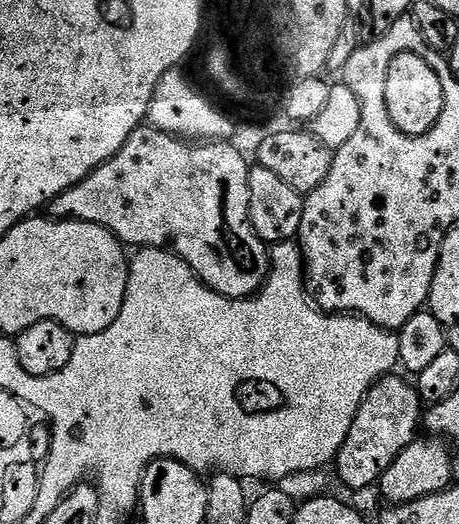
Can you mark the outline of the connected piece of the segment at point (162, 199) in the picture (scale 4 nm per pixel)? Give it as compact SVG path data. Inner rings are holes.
M144 126L131 135L114 158L52 200L49 212L56 220L93 222L112 232L124 245L135 244L136 249L165 248L180 256L217 294L244 300L255 295L269 278L269 248L253 230L249 214L250 173L246 158L231 142L188 142Z

